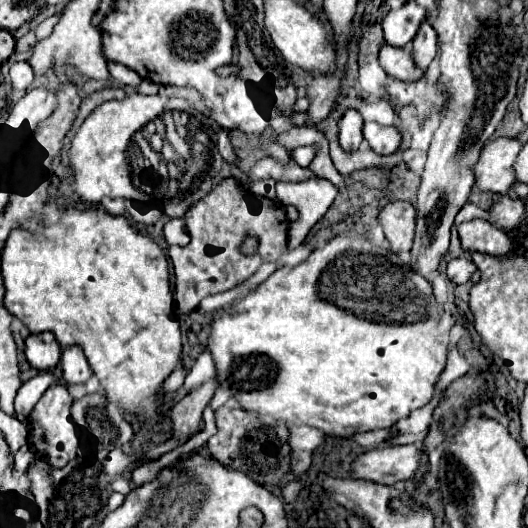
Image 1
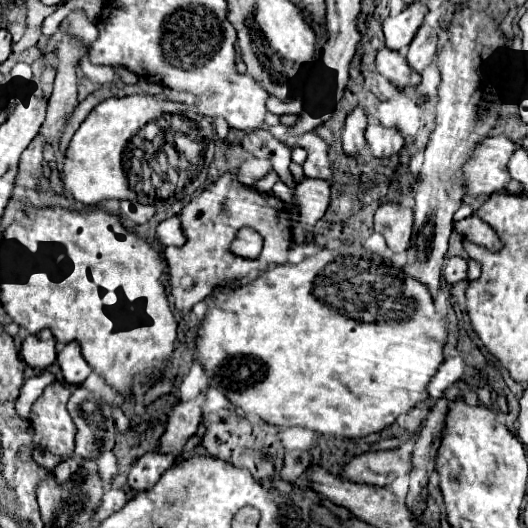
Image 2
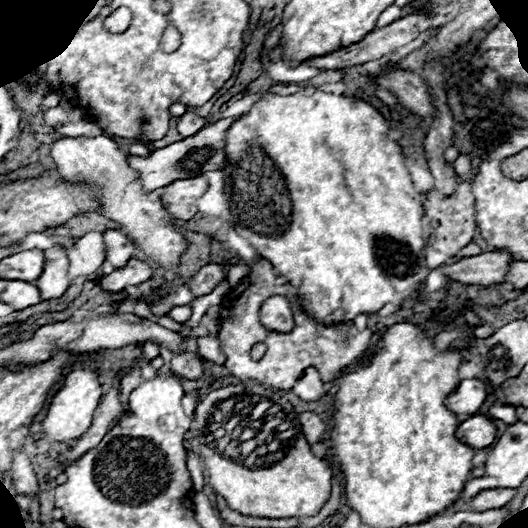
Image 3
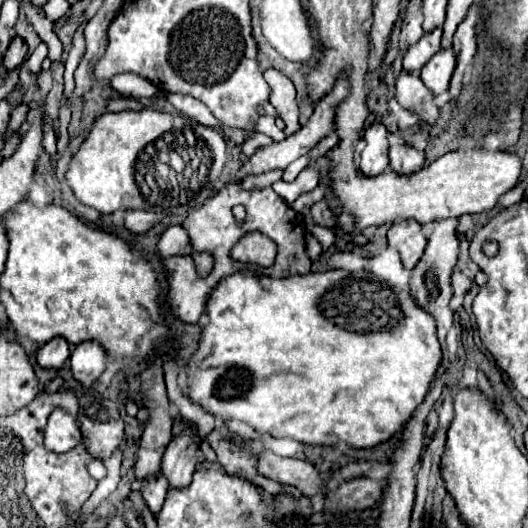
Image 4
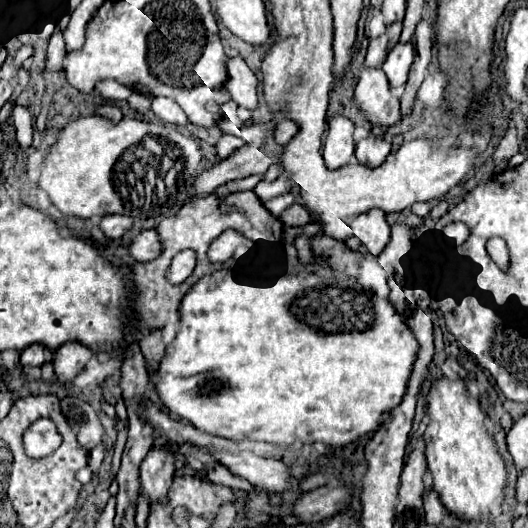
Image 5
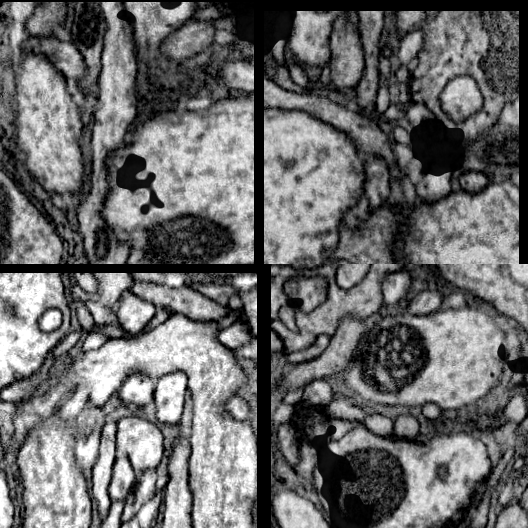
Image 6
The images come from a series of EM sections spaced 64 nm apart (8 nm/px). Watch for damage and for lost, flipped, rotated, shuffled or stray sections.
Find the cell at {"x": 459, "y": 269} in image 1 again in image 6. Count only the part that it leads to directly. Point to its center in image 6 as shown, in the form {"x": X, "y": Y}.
{"x": 87, "y": 281}

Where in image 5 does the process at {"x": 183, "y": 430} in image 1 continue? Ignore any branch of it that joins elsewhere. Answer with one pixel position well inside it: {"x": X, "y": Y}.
{"x": 156, "y": 473}

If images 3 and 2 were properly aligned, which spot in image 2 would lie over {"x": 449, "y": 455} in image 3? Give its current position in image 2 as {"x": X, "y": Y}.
{"x": 33, "y": 313}

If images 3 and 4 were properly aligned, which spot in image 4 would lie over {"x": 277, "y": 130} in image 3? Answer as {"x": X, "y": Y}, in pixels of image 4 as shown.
{"x": 414, "y": 354}

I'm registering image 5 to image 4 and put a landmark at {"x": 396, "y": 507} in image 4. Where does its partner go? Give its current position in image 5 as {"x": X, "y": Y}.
{"x": 380, "y": 509}

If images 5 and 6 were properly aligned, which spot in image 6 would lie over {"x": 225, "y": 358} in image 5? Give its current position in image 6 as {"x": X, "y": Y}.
{"x": 283, "y": 191}

